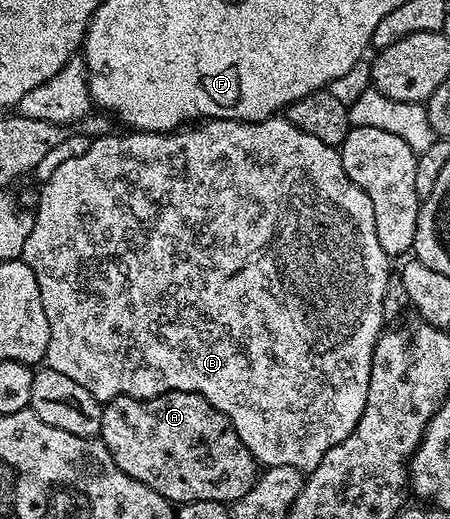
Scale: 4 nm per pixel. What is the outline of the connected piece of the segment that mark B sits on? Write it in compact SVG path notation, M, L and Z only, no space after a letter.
M284 115L268 117L264 121L205 120L203 123L196 123L191 127L184 127L171 133L124 131L121 137L116 136L95 138L84 155L62 163L54 171L54 175L51 175L48 181L43 182L42 189L44 190L40 193L40 206L34 209L36 222L30 231L30 239L26 239L22 260L30 267L30 271L34 271L34 279L38 279L38 287L42 295L42 311L46 311L46 319L50 323L47 368L62 371L62 375L74 379L74 383L82 383L82 387L86 387L86 391L90 391L90 395L94 395L101 403L113 401L115 397L157 397L174 391L197 393L231 419L234 431L238 431L242 443L251 451L253 459L261 466L269 469L294 467L301 471L310 471L318 467L318 463L322 463L322 455L330 451L330 447L342 443L342 439L346 439L346 435L354 431L358 419L362 419L362 411L366 407L366 395L370 387L370 371L376 338L380 336L386 325L382 295L386 291L386 283L390 276L390 270L388 270L390 258L378 244L378 231L374 231L374 206L370 204L370 195L366 195L366 191L362 191L362 187L355 185L350 175L346 175L337 146L322 143L322 139L314 139L314 135L306 135L306 131L298 131L298 127L294 127L294 123L290 123Z

